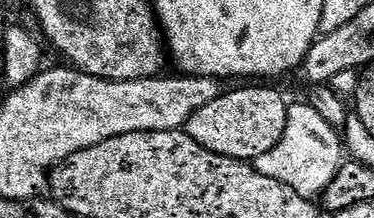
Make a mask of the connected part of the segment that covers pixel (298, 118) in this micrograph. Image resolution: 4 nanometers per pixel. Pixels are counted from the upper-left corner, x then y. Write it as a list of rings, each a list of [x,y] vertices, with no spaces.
[[[294,102],[288,107],[287,128],[280,142],[252,164],[261,175],[279,180],[305,198],[313,199],[319,197],[324,188],[332,182],[343,161],[344,144],[339,131],[334,130],[310,103]]]

